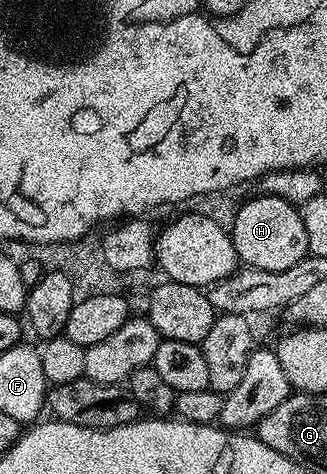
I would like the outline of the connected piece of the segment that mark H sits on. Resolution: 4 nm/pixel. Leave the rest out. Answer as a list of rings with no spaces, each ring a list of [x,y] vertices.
[[[255,195],[250,198],[240,205],[235,220],[229,223],[229,234],[239,263],[245,267],[269,269],[270,271],[280,271],[297,265],[297,261],[301,261],[309,253],[309,237],[305,237],[305,225],[300,208],[281,197],[272,195]]]

